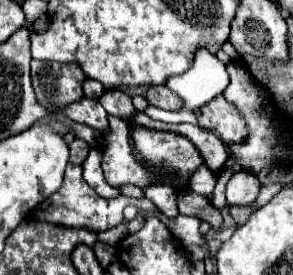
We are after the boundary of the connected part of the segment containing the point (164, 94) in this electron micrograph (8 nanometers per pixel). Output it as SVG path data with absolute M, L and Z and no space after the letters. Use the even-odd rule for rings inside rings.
M166 85L150 87L146 99L148 99L150 105L156 105L156 107L162 107L162 109L168 109L168 111L182 109L182 99L176 93L172 93Z

